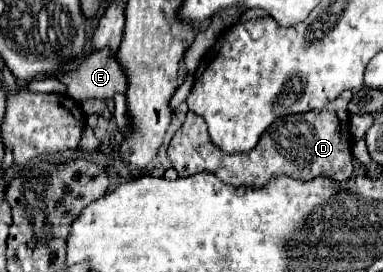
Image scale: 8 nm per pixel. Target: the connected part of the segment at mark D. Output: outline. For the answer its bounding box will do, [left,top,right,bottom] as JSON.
[167,90,353,186]

